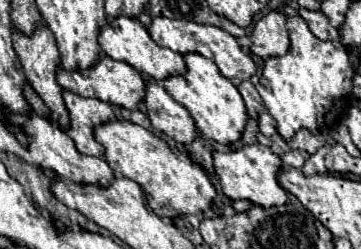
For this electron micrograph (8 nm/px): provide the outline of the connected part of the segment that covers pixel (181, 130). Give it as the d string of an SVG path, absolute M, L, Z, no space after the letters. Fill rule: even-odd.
M147 79L147 93L145 93L145 107L147 117L151 119L153 127L163 131L165 135L173 137L177 143L191 143L195 133L195 123L189 111L179 105L155 79Z

